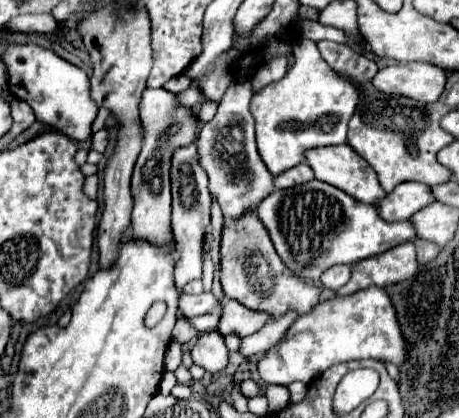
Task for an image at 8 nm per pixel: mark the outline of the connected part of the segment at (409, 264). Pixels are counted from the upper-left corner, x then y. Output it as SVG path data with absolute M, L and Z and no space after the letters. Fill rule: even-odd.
M413 243L397 245L395 249L355 263L349 283L343 285L337 291L337 295L349 295L371 285L385 289L389 285L407 281L409 277L415 275L415 271L417 271L415 245Z

